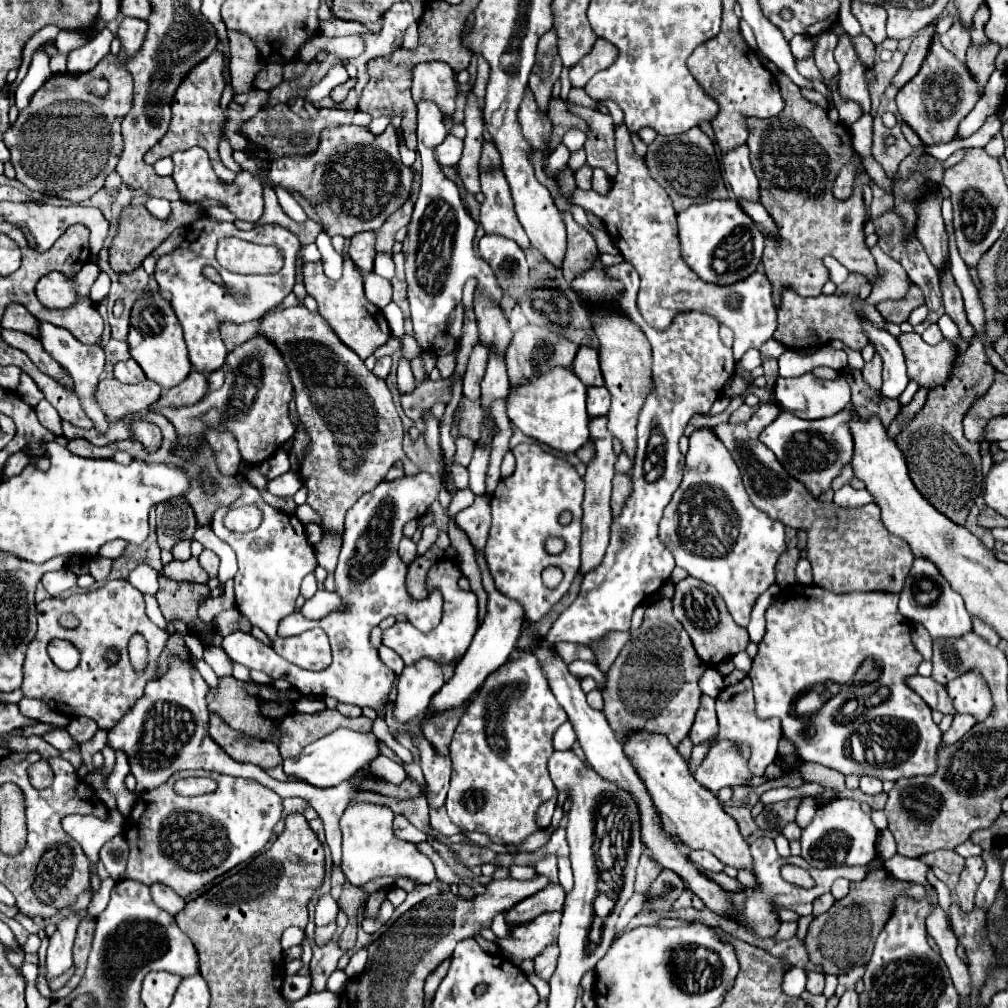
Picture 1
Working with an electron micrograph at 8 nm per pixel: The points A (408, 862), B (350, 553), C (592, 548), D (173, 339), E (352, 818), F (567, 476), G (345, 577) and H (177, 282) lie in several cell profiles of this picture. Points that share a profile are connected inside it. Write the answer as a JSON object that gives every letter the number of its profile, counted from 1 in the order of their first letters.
{"A":1,"B":2,"C":3,"D":4,"E":1,"F":5,"G":2,"H":6}

